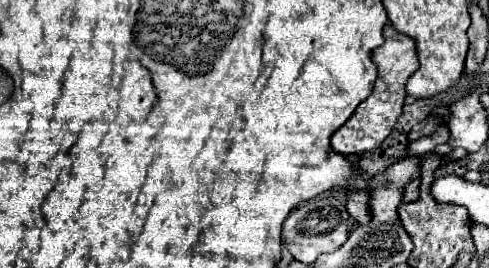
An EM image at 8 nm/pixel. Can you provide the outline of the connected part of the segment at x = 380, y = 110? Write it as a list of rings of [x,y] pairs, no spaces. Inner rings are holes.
[[[385,24],[383,38],[385,38],[383,46],[379,46],[373,52],[373,62],[379,70],[379,76],[377,76],[371,96],[363,100],[357,106],[355,114],[331,136],[331,146],[337,154],[349,156],[349,154],[363,154],[363,152],[377,150],[381,142],[391,134],[393,124],[401,116],[401,108],[405,100],[405,84],[409,76],[417,70],[417,48],[409,36],[399,34],[391,24]]]

